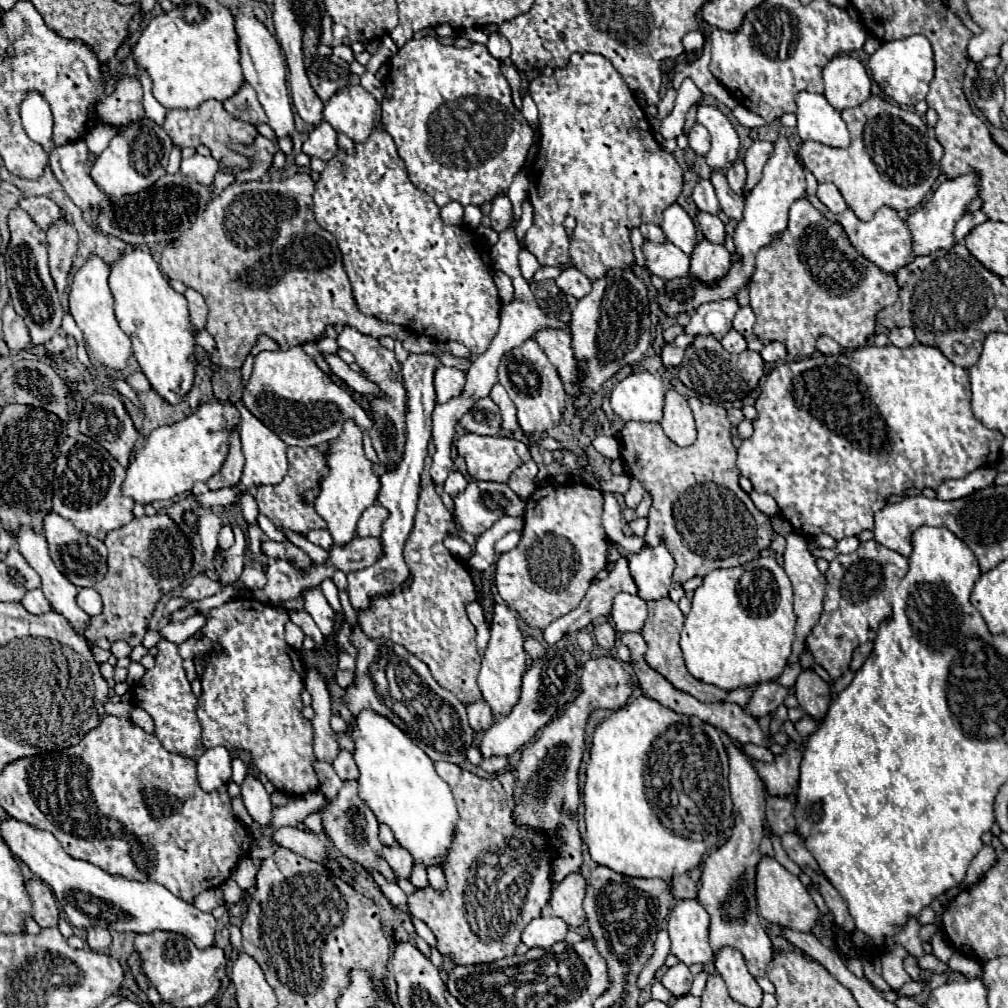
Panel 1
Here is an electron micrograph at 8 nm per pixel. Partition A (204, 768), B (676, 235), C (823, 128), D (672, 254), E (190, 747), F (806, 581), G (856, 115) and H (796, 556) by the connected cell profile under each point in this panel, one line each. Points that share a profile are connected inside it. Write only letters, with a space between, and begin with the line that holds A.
A
B
C
D
E
F H
G

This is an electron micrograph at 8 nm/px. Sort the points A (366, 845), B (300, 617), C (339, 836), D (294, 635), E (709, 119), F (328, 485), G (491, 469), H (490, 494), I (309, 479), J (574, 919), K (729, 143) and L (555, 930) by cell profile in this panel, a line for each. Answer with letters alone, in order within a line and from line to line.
A C
B
D
E K
F
G
H
I
J
L

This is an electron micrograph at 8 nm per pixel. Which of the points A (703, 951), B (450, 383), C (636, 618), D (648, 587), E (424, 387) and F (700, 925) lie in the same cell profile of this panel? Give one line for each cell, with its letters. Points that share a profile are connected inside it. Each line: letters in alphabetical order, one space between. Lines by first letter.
A F
B
C
D
E

